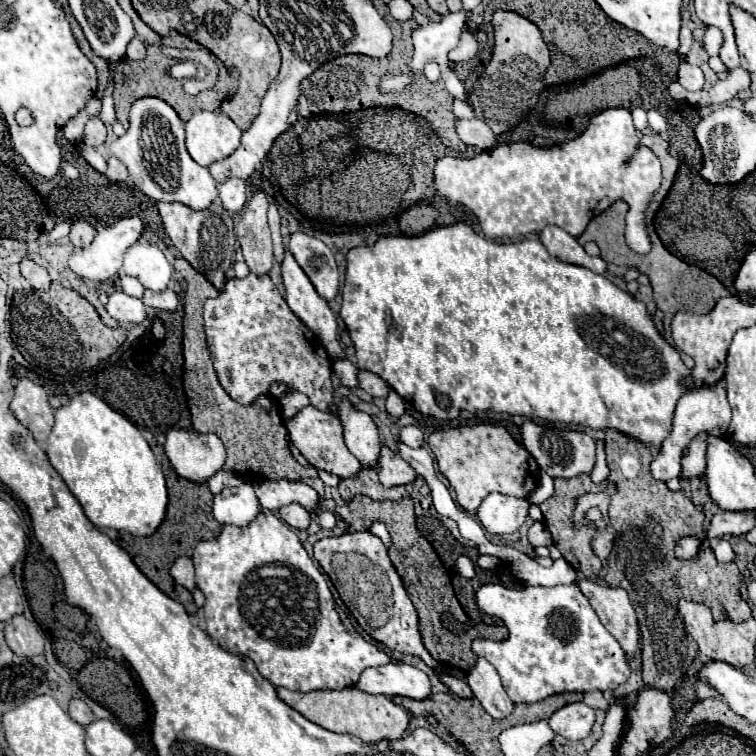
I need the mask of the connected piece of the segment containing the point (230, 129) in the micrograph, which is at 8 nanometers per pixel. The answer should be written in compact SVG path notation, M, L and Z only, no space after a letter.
M200 110L186 122L186 148L200 166L228 158L240 144L242 130L222 112Z

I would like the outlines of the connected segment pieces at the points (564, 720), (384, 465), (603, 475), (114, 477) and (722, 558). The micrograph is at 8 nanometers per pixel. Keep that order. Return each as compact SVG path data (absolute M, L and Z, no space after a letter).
M576 702L576 704L568 704L560 710L556 710L550 718L548 718L548 726L568 738L568 740L582 740L590 734L590 728L594 724L594 710L590 706L586 706L584 702Z
M386 446L382 448L376 472L384 486L404 486L416 480L416 470Z
M596 440L596 466L592 470L592 480L602 482L608 478L608 466L606 466L606 442Z
M92 392L76 394L68 406L56 410L56 424L48 436L46 454L54 470L62 476L70 492L78 498L86 518L96 528L114 528L126 530L134 536L150 536L164 520L168 504L166 480L148 442L144 440L142 431Z
M724 538L718 540L716 546L714 546L714 556L716 556L716 560L718 560L720 564L732 562L732 560L734 560L734 550L732 550L730 542Z

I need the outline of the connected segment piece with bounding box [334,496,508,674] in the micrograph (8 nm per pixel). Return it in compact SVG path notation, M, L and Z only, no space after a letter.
M354 496L344 506L338 506L334 510L348 526L350 532L366 530L372 526L374 520L382 520L390 532L390 548L388 556L396 568L396 572L402 576L404 588L414 602L418 610L420 620L420 634L426 650L444 666L452 670L462 670L466 674L476 664L476 654L472 652L472 640L486 638L486 640L504 640L508 636L508 630L502 624L472 624L462 632L462 626L470 622L466 612L462 610L458 598L454 596L450 576L444 570L438 556L434 556L434 548L426 538L420 536L416 530L416 516L414 516L414 504L410 498L402 498L398 502L390 500L372 500L368 496Z

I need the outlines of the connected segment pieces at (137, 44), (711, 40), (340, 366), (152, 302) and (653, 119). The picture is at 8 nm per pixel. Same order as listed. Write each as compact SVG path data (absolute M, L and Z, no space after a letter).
M134 38L134 40L128 44L126 54L128 54L128 58L132 58L132 60L142 60L142 58L146 56L146 46L144 46L144 42L140 42L138 38Z
M706 28L706 34L704 34L704 50L708 52L708 56L718 56L720 52L720 46L722 46L722 32L716 30L716 28Z
M332 358L332 370L348 388L358 388L358 368L348 358Z
M144 290L144 298L142 302L150 308L162 308L162 310L174 310L178 306L178 298L172 290L164 290L164 292L152 292L152 290Z
M648 110L648 122L650 122L650 128L656 130L656 132L666 132L666 120L656 112L656 110Z

